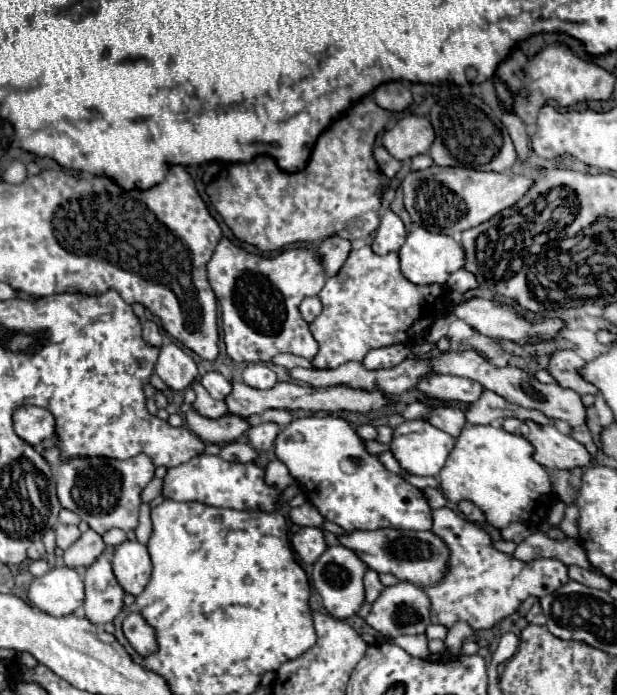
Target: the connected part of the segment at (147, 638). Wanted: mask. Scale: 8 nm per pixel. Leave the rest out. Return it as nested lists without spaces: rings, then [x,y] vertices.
[[[130,613],[124,619],[124,635],[140,655],[150,655],[158,649],[154,629],[138,613]]]

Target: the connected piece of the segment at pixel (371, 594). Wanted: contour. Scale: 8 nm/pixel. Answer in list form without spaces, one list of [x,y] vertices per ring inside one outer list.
[[[368,569],[364,575],[364,587],[366,587],[366,601],[368,603],[374,603],[384,589],[384,585],[378,579],[378,573],[374,573],[372,569]]]

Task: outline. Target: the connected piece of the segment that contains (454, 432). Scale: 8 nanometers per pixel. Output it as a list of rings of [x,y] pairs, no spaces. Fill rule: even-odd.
[[[434,407],[428,413],[428,421],[434,427],[450,433],[452,437],[458,437],[458,433],[462,433],[462,429],[466,427],[466,415],[456,407]]]

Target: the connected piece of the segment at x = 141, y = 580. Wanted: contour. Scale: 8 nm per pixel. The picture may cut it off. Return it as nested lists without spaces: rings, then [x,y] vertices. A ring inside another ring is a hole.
[[[138,541],[120,543],[112,557],[112,569],[126,593],[134,597],[140,595],[148,585],[152,573],[152,563],[146,545]]]

